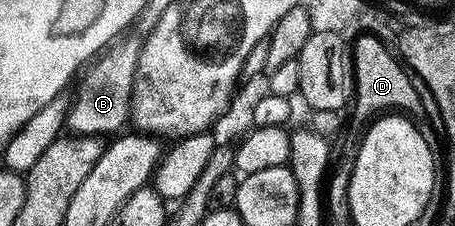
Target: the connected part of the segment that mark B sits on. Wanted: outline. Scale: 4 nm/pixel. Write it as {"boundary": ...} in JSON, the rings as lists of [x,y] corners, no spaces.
{"boundary":[[[113,51],[106,55],[88,73],[81,89],[72,100],[67,122],[70,132],[106,137],[105,135],[112,136],[120,132],[120,127],[130,122],[129,101],[133,96],[133,77],[137,72],[137,51]]]}

